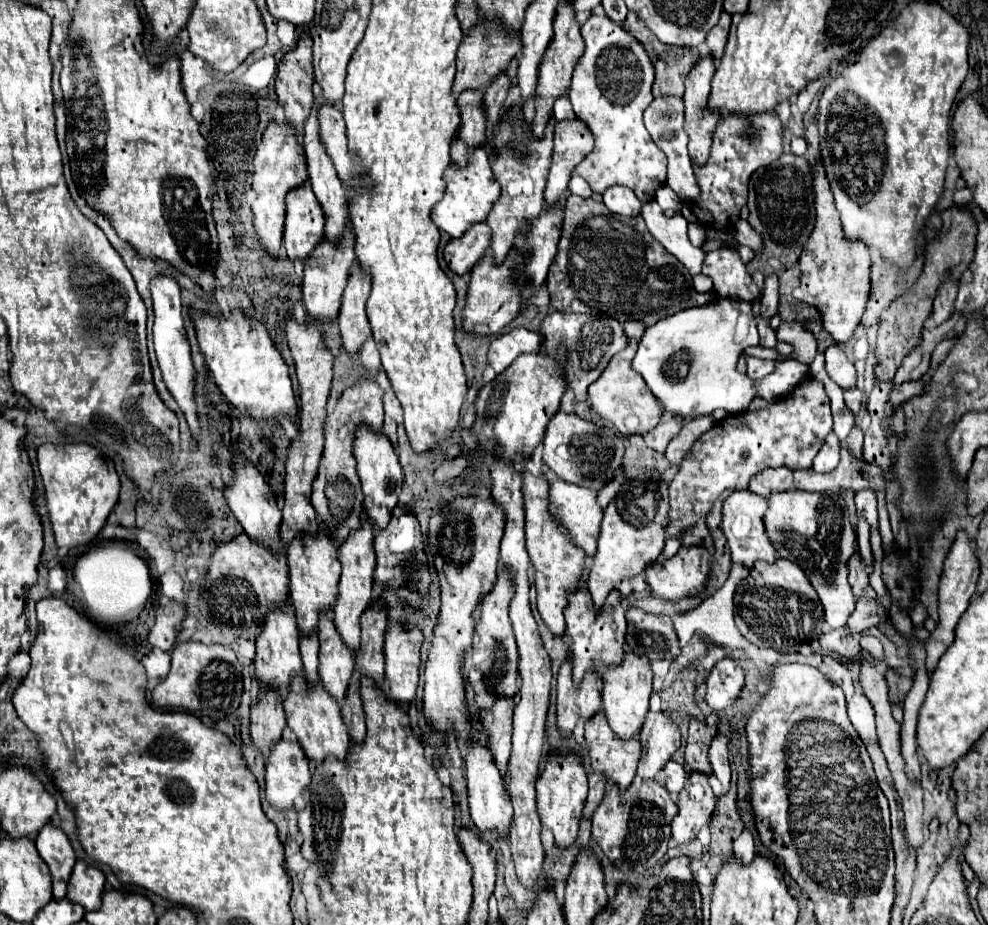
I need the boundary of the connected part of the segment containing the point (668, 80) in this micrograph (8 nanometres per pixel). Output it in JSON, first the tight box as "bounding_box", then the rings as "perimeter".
{"bounding_box":[623,12,699,88],"perimeter":[[[633,12],[627,14],[623,28],[637,38],[643,48],[647,50],[653,66],[655,66],[655,86],[677,86],[683,88],[683,80],[687,78],[687,74],[695,68],[695,64],[699,62],[699,50],[697,48],[679,48],[679,46],[669,46],[663,44],[655,38],[655,34],[651,34],[651,30],[647,30],[645,22],[635,16]]]}

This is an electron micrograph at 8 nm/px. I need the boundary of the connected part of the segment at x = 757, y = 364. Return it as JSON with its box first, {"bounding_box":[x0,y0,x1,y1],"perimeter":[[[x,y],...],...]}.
{"bounding_box":[747,356,775,380],"perimeter":[[[751,356],[747,357],[747,375],[754,380],[764,378],[773,372],[774,368],[775,361],[762,360]]]}

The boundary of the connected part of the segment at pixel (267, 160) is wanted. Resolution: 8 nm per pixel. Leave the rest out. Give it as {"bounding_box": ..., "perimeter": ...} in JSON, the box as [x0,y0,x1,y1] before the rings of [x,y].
{"bounding_box":[251,122,307,258],"perimeter":[[[271,122],[263,134],[263,140],[257,148],[255,160],[253,160],[253,192],[255,200],[251,202],[253,210],[253,226],[259,244],[267,250],[271,258],[279,256],[281,240],[283,240],[283,222],[285,222],[285,196],[289,190],[301,186],[307,180],[307,166],[305,166],[305,154],[299,138],[293,134],[291,126],[277,126]]]}

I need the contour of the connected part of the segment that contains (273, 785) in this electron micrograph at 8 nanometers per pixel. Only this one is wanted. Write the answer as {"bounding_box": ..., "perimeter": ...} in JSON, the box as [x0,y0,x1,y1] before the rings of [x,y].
{"bounding_box":[265,740,311,812],"perimeter":[[[281,740],[271,748],[265,774],[267,802],[281,812],[293,808],[295,798],[311,784],[309,760],[297,742]]]}

